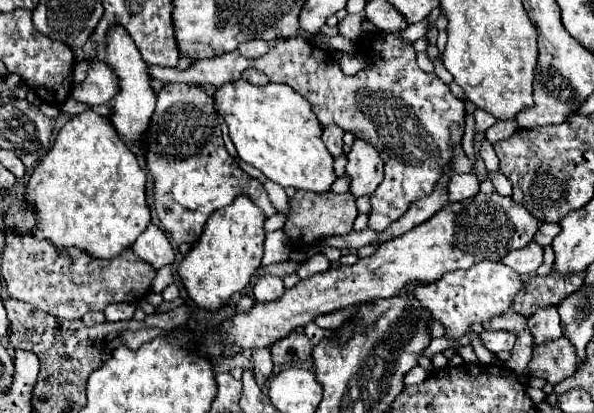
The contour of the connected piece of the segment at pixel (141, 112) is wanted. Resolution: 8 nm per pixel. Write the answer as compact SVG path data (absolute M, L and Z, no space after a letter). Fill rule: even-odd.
M113 26L107 32L107 46L97 48L97 58L109 62L109 66L115 70L115 74L119 76L119 82L121 82L121 92L113 100L109 100L109 103L95 106L77 102L69 96L59 108L62 113L69 115L77 115L91 108L100 116L109 118L111 124L115 126L115 130L121 132L129 144L139 148L143 144L143 136L145 136L145 130L149 126L149 120L151 120L151 114L153 114L153 108L155 108L155 100L157 100L155 92L151 88L147 64L143 62L139 50L133 46L133 40L129 38L129 34L121 26Z

